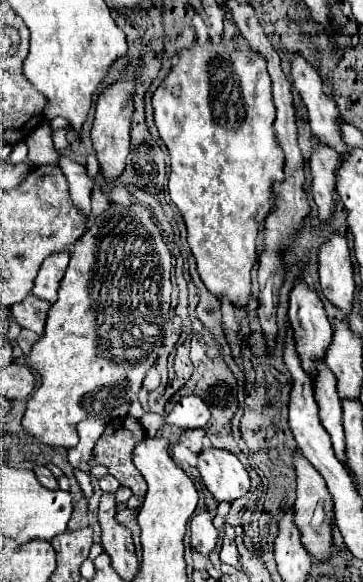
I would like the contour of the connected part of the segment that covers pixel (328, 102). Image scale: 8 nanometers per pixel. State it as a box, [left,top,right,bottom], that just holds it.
[291,56,347,154]

